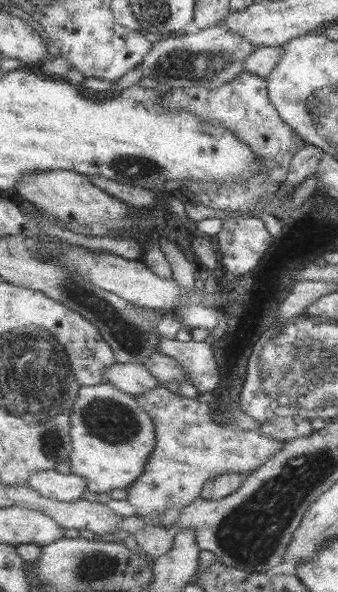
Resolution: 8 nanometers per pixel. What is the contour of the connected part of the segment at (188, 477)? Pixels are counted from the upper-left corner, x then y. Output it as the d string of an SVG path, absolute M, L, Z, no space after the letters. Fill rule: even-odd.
M164 385L137 395L141 408L149 412L149 417L156 424L156 449L150 454L145 472L126 490L126 500L134 506L139 517L158 514L162 518L162 526L174 530L181 518L184 508L202 496L204 484L210 479L229 473L245 473L250 475L259 469L264 462L280 452L286 441L273 440L253 429L245 431L235 426L220 423L210 407L209 402L201 403L196 398L186 398L167 390Z

